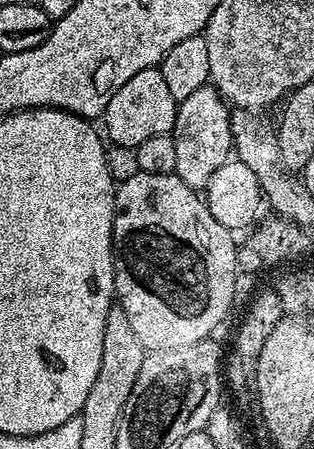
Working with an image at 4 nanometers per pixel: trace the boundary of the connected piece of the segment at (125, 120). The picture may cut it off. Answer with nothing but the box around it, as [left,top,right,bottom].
[102,66,177,148]

